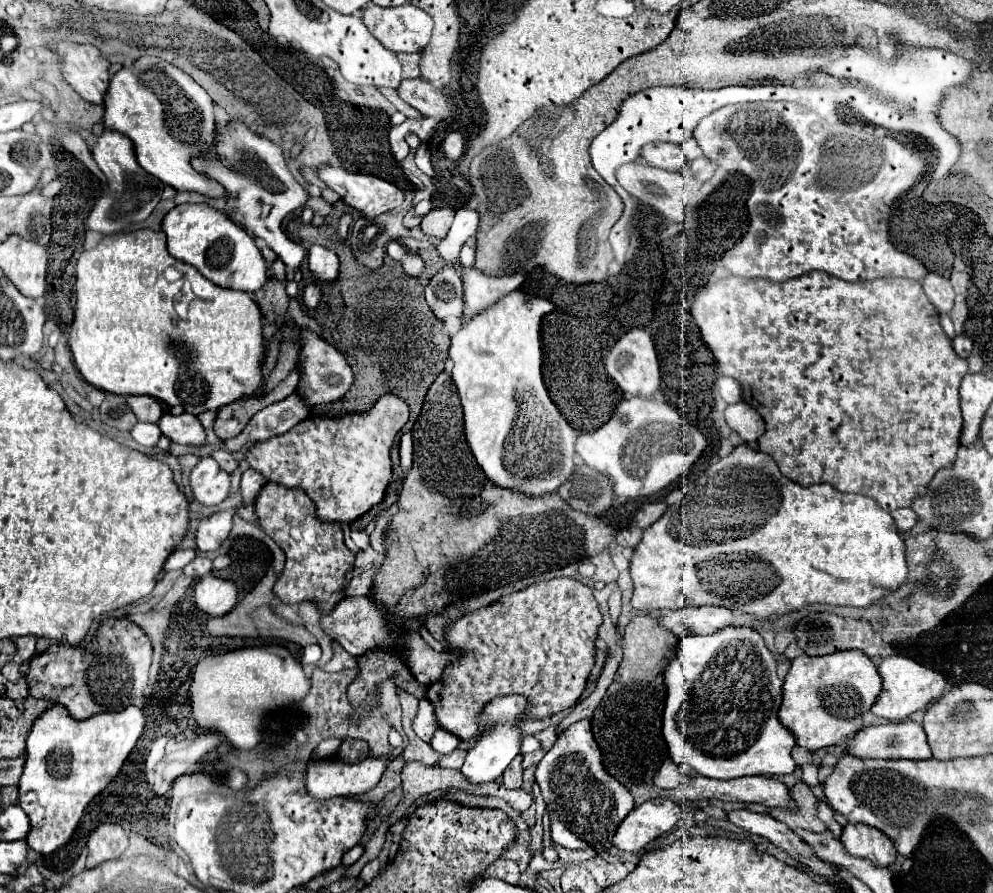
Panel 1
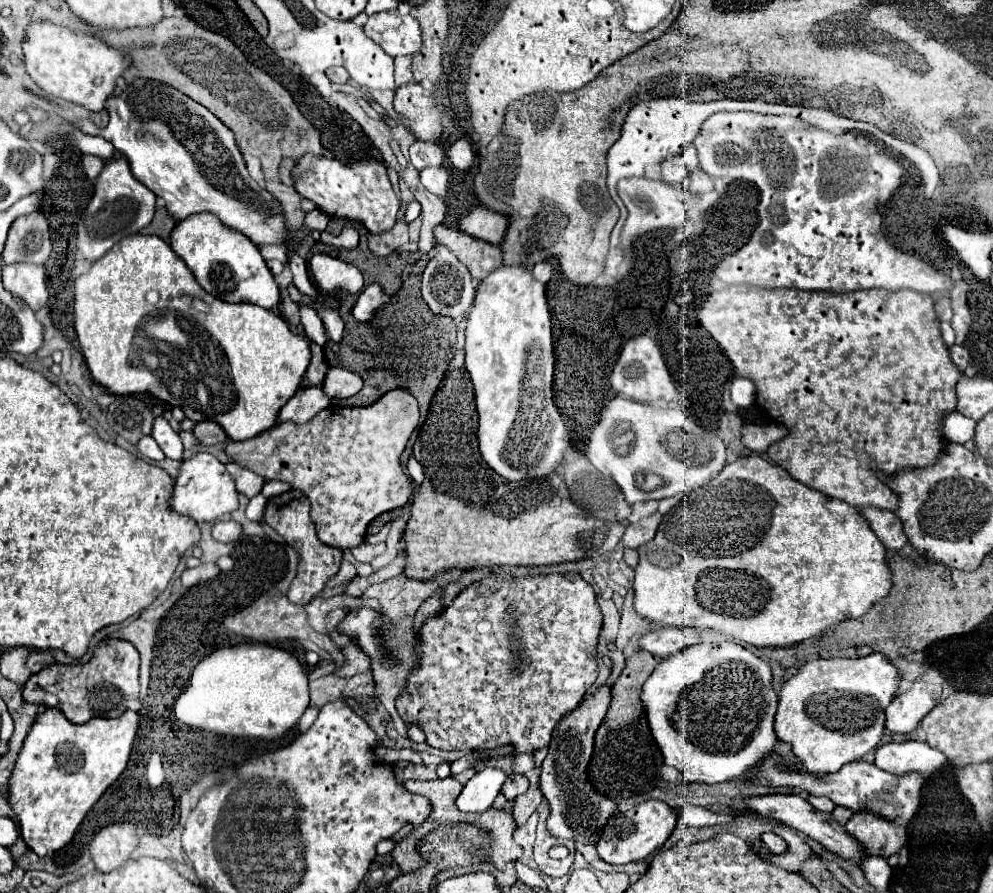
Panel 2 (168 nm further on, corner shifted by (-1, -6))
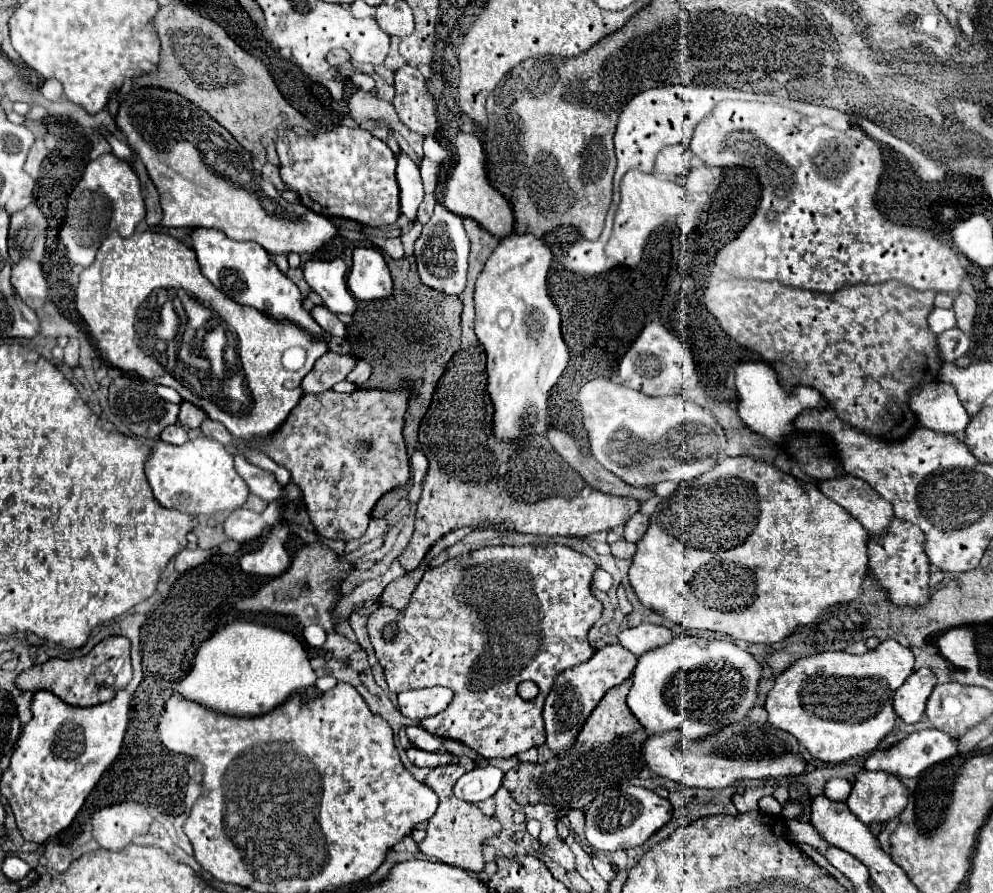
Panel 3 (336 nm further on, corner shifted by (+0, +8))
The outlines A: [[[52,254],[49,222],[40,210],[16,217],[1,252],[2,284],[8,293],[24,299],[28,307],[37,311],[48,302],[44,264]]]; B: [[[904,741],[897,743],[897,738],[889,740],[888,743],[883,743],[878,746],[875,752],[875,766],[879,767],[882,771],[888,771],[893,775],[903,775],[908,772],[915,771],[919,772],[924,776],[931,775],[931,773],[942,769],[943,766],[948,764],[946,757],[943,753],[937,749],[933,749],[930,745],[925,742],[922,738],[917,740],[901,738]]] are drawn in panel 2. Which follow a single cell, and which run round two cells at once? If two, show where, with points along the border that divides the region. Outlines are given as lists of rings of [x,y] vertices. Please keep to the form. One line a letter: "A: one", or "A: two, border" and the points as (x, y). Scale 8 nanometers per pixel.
A: two, border (2, 264), (25, 261), (42, 265)
B: one

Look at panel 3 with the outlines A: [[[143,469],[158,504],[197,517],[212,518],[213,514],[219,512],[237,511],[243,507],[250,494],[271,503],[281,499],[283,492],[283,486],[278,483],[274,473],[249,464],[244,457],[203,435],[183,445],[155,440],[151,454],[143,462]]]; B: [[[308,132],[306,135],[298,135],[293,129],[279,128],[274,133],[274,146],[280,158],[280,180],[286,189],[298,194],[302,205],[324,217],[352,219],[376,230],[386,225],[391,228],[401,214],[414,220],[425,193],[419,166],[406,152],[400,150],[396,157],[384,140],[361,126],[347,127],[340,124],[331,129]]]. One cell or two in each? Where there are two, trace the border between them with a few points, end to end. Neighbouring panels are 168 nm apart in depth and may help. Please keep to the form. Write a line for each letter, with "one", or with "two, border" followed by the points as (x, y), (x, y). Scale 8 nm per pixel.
A: two, border (234, 454), (235, 470), (247, 484), (251, 493)
B: two, border (397, 157), (395, 174), (399, 187), (399, 210), (401, 213)

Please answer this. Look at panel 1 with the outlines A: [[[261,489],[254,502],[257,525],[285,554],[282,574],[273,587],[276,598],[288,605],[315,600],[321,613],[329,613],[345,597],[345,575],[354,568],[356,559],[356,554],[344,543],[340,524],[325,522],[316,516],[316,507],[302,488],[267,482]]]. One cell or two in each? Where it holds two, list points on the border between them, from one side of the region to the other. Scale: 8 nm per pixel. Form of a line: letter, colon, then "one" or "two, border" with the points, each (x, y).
A: one

